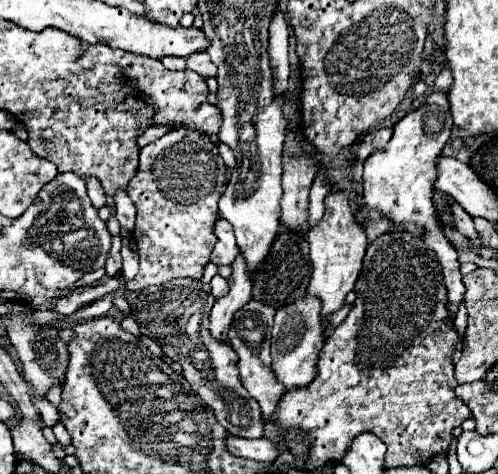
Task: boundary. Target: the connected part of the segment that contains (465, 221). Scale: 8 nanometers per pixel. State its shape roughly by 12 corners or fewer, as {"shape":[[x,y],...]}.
{"shape":[[453,199],[449,211],[453,211],[455,229],[467,239],[475,241],[473,217],[465,213]]}

